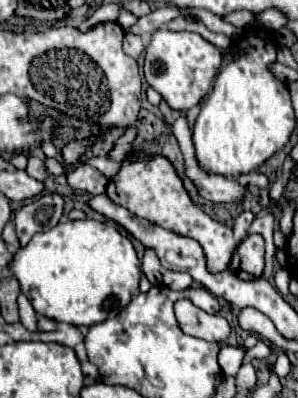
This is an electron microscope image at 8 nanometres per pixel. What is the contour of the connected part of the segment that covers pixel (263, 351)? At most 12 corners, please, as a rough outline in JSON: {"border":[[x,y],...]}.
{"border":[[259,340],[247,350],[243,364],[255,358],[267,358],[271,354],[269,346]]}

